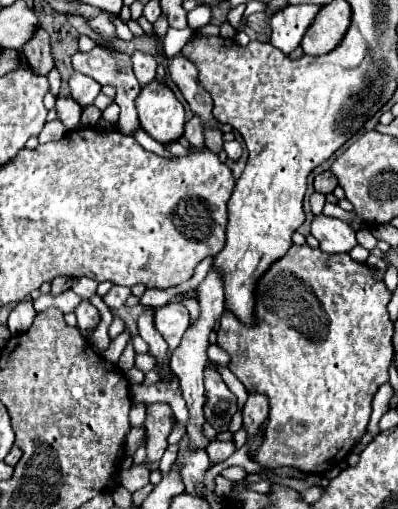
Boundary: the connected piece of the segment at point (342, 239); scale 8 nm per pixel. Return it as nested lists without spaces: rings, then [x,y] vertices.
[[[325,214],[313,218],[311,234],[319,240],[319,248],[327,254],[345,254],[357,246],[355,230],[349,224]]]

